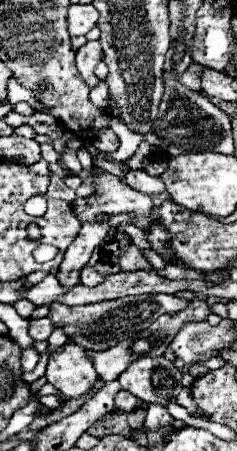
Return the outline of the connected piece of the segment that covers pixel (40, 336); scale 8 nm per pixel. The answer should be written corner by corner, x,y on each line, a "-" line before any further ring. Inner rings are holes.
32,318
30,320
30,336
34,340
48,340
52,330
54,330
54,326
52,326
52,322
48,322
48,318

